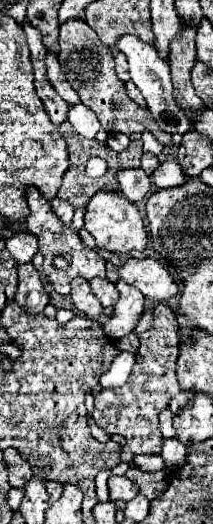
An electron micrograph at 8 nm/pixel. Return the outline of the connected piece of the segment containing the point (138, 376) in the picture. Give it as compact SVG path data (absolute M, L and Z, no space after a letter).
M166 303L154 307L152 329L140 333L138 359L130 373L130 379L116 389L102 389L94 401L94 421L106 433L118 433L126 437L126 447L122 449L122 461L128 461L140 453L160 453L162 433L158 427L158 415L162 409L170 409L174 415L180 413L188 401L194 397L192 391L184 391L176 379L176 361L180 353L180 337L174 321L174 311Z

